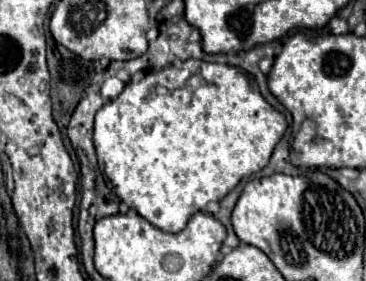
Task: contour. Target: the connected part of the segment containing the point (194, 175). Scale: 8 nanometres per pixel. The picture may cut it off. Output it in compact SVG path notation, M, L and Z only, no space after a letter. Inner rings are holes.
M190 58L144 74L142 80L126 84L118 98L104 104L94 120L94 146L100 172L110 180L116 196L152 226L178 234L196 212L206 210L208 202L220 202L242 178L260 172L286 126L286 118L262 98L256 82L246 72Z

